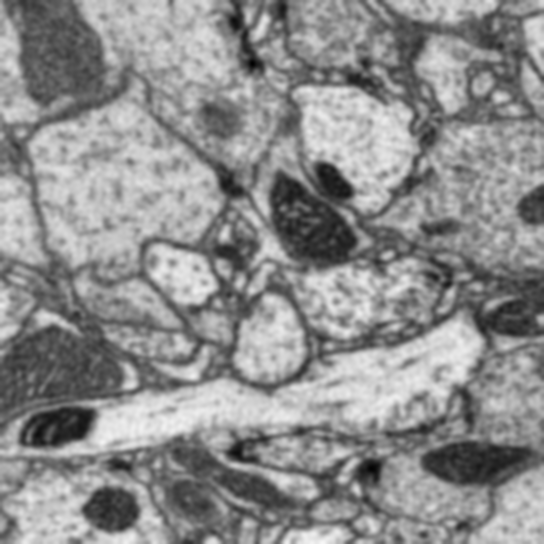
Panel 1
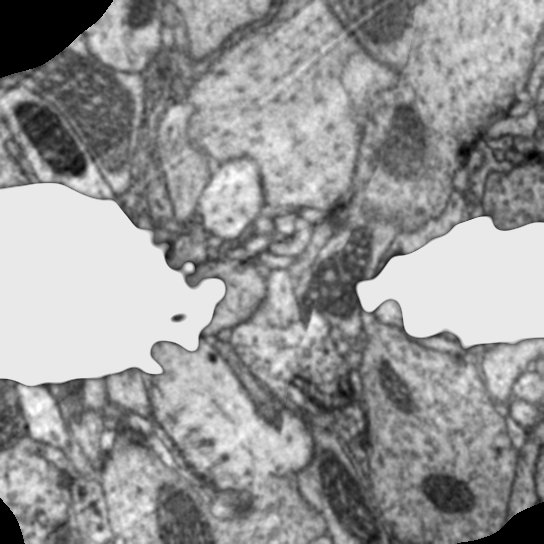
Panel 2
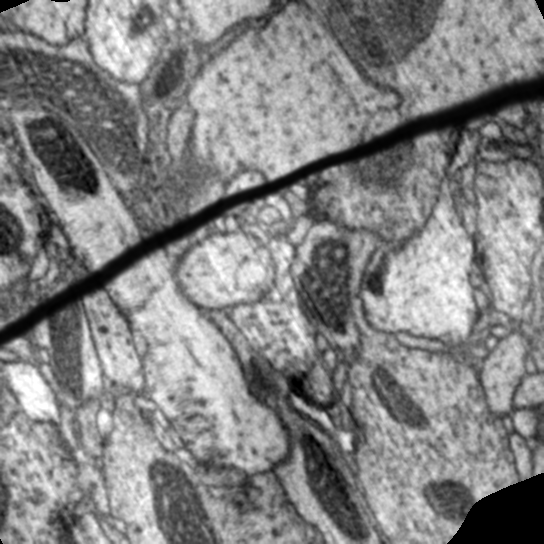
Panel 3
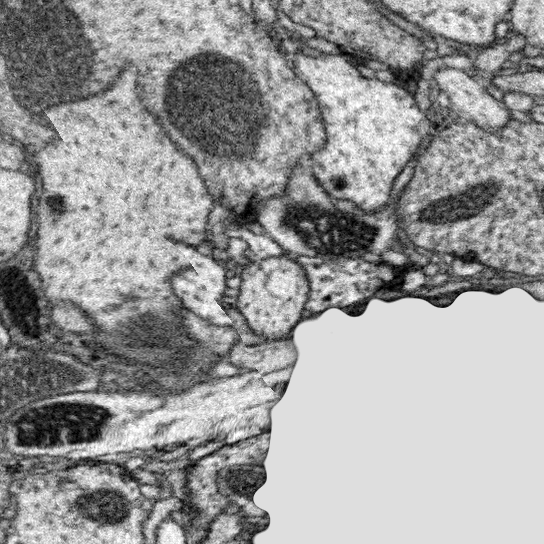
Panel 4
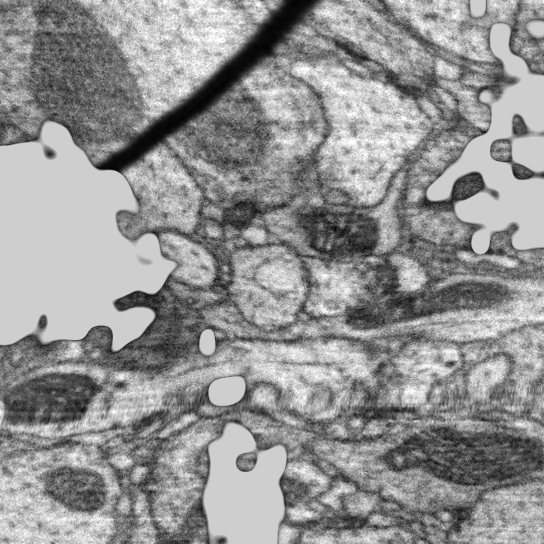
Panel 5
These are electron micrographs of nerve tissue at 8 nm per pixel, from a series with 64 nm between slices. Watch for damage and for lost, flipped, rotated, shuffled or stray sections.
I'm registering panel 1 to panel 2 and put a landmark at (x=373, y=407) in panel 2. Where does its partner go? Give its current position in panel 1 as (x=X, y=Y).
(x=457, y=253)

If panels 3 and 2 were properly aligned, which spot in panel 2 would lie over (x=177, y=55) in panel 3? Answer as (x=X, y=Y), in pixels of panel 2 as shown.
(x=172, y=55)

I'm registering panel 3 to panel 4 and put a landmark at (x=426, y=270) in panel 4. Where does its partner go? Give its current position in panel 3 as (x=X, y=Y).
(x=328, y=405)

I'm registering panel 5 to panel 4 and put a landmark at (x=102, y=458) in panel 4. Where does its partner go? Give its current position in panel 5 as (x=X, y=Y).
(x=82, y=437)

